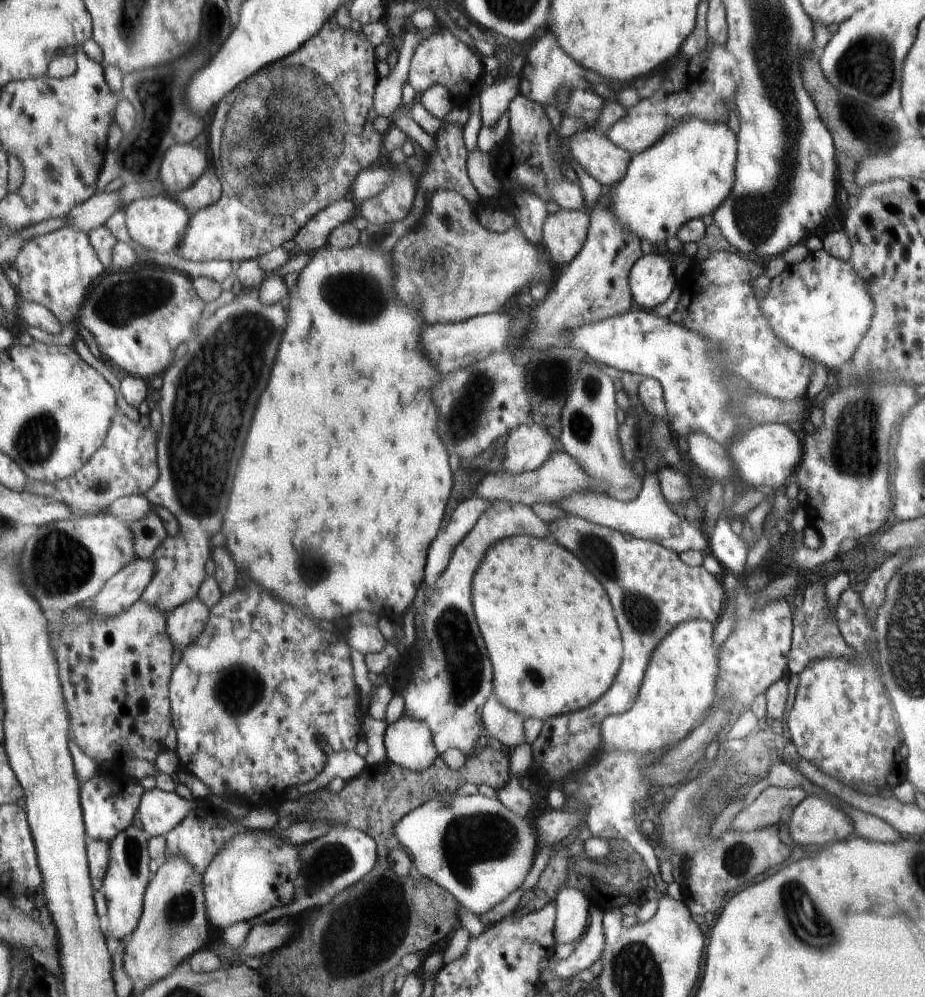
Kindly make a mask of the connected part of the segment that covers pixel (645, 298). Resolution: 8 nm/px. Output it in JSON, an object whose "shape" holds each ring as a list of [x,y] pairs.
{"shape":[[[643,254],[631,268],[632,298],[636,299],[637,308],[656,308],[666,302],[674,290],[674,270],[670,262],[660,254]]]}

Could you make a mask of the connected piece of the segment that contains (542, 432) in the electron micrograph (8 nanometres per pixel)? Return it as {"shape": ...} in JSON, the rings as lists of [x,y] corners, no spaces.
{"shape":[[[534,422],[530,426],[519,426],[504,440],[503,470],[513,475],[536,470],[556,449],[561,448],[558,438],[556,440],[544,426]]]}

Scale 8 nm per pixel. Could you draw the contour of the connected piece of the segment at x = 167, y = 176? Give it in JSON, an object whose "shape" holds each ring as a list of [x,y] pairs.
{"shape":[[[176,144],[164,154],[160,180],[172,194],[176,194],[195,185],[206,173],[206,168],[208,160],[204,152],[192,144]]]}

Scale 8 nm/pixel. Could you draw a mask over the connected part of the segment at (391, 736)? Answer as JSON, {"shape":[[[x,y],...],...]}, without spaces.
{"shape":[[[408,714],[388,725],[384,746],[387,759],[410,772],[422,772],[439,755],[428,726]]]}

